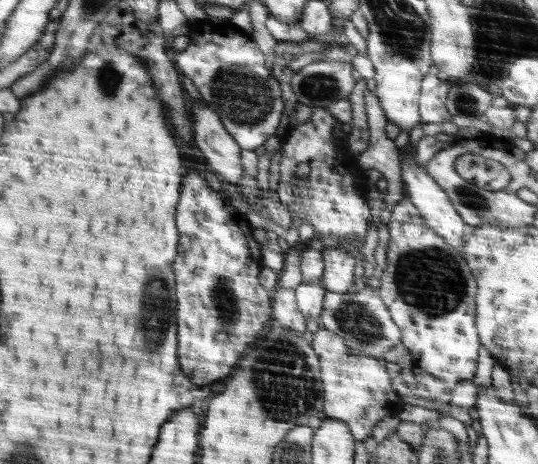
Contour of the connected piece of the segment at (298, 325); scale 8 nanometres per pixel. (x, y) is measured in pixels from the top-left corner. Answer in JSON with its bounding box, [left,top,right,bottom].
[273,287,308,337]

